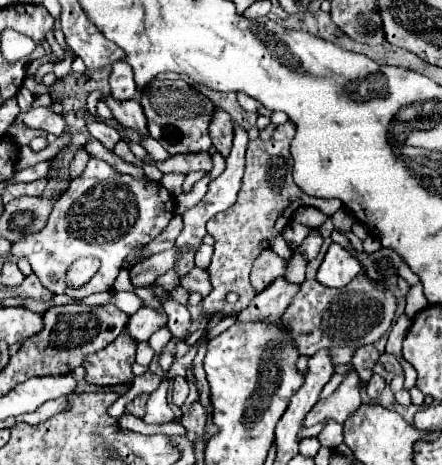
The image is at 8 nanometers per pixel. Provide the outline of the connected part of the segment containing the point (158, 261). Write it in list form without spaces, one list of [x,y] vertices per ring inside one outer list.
[[[171,248],[171,250],[165,250],[161,254],[155,254],[151,258],[145,258],[141,262],[137,262],[129,270],[131,272],[131,282],[135,286],[153,284],[157,276],[165,274],[167,270],[171,270],[177,264],[177,258],[181,258],[181,250],[179,248]]]

